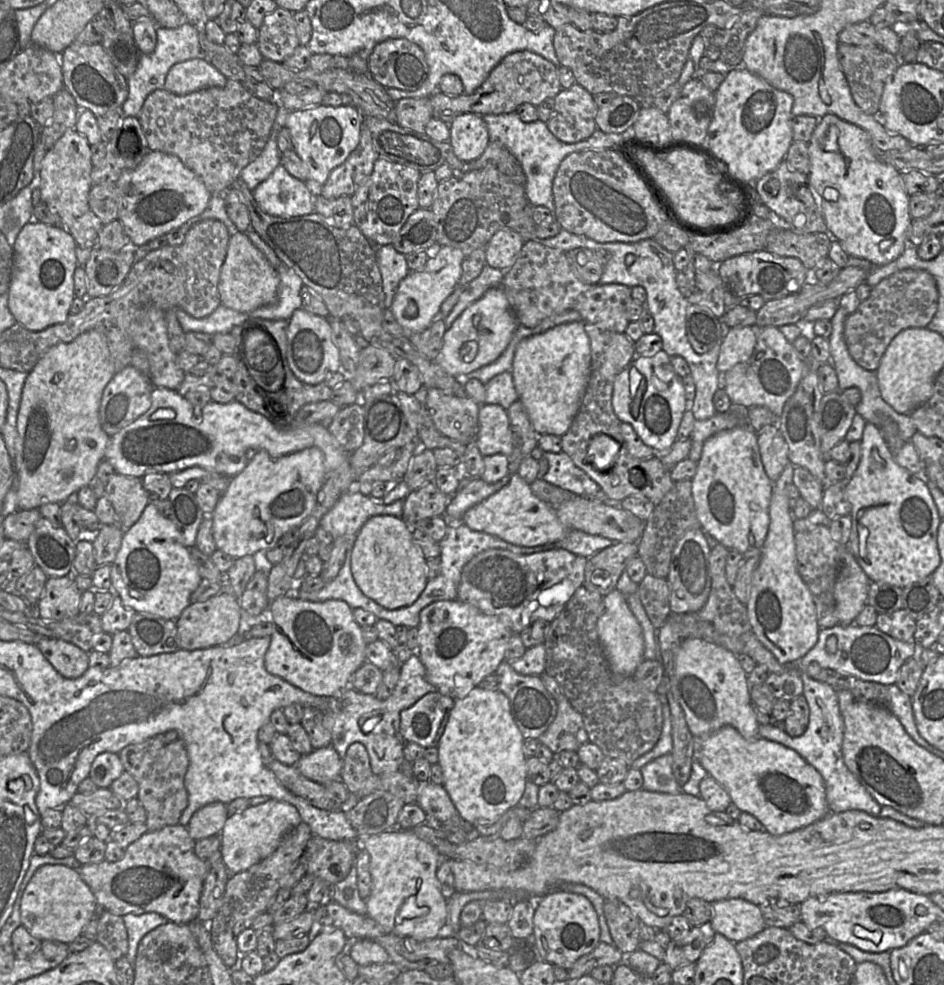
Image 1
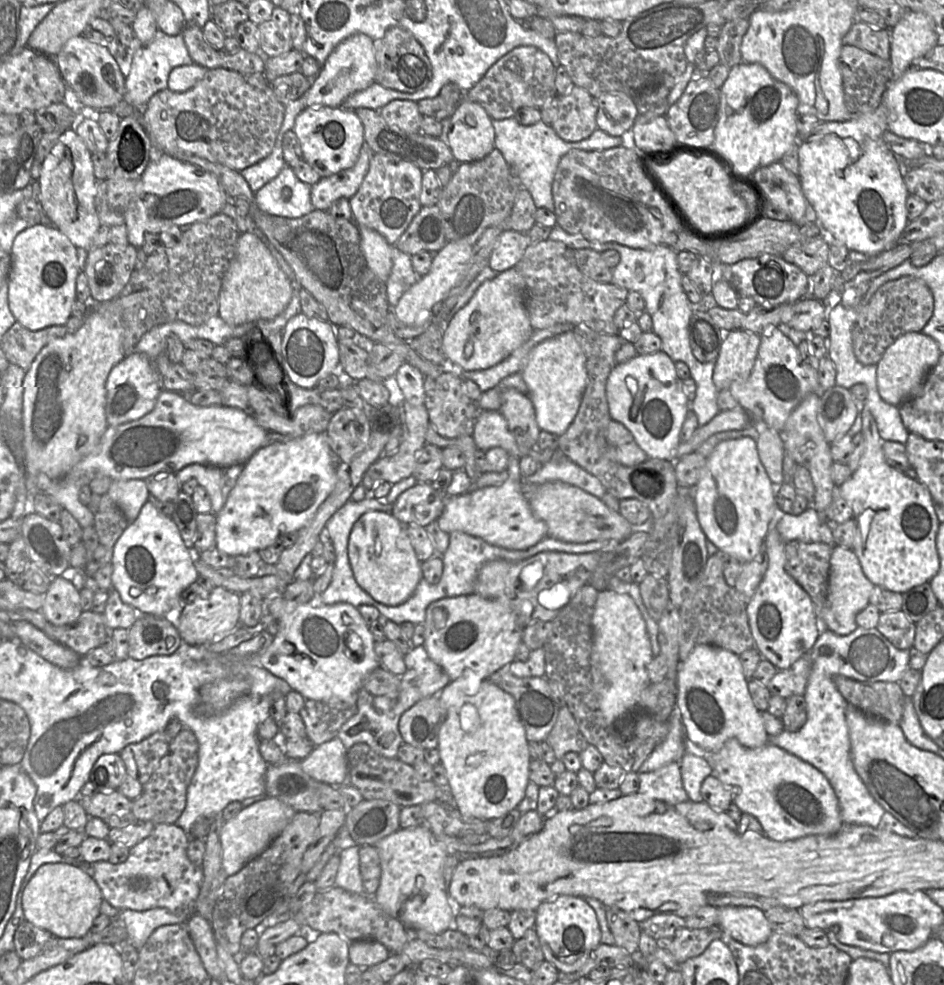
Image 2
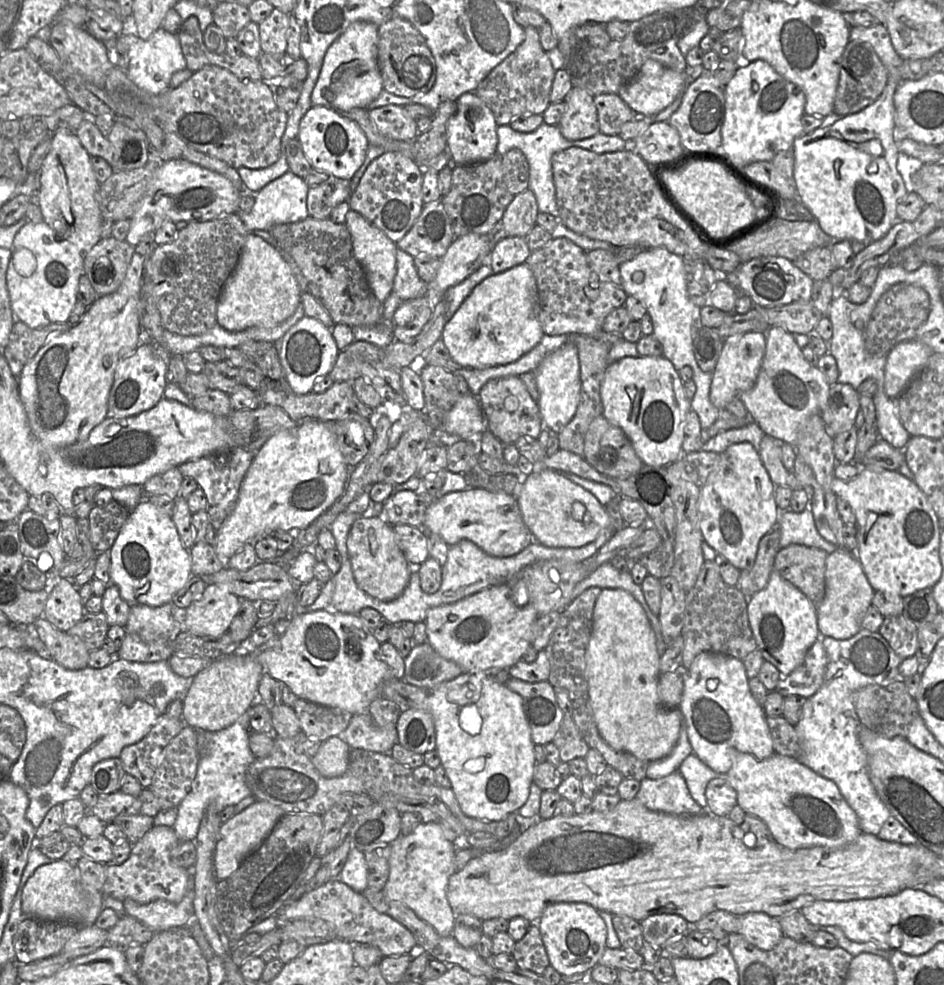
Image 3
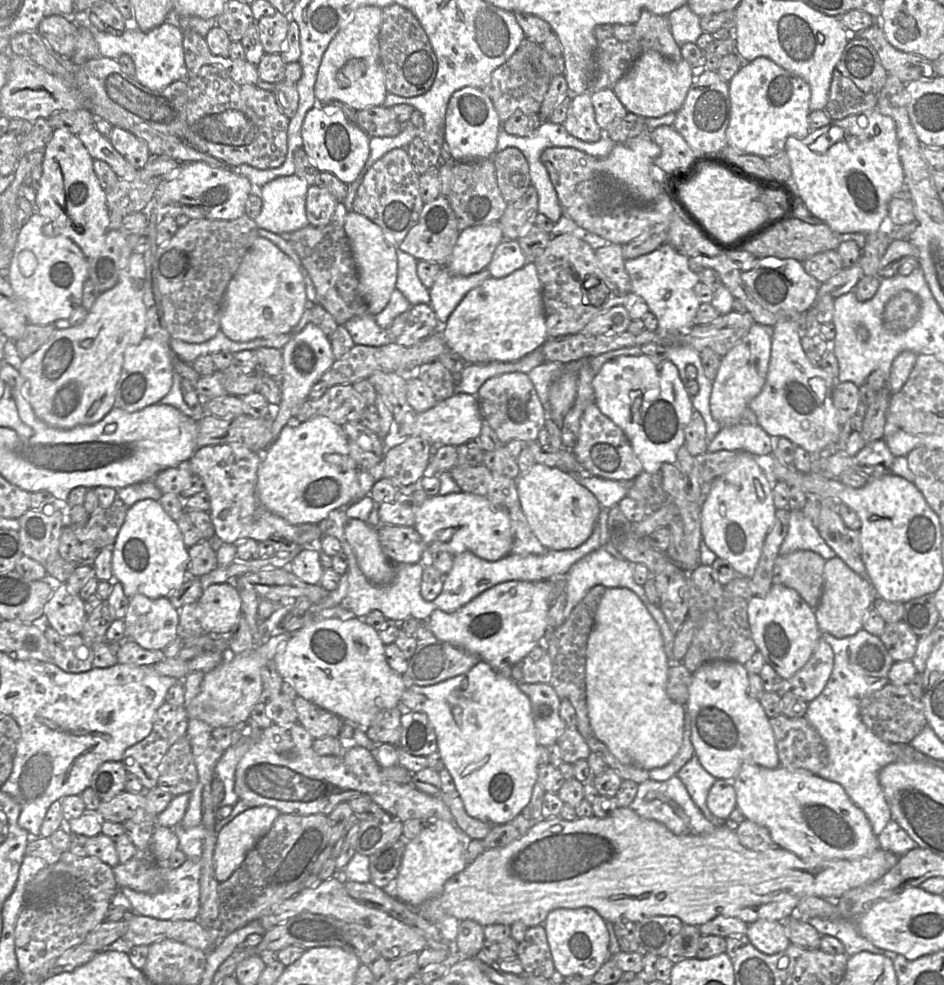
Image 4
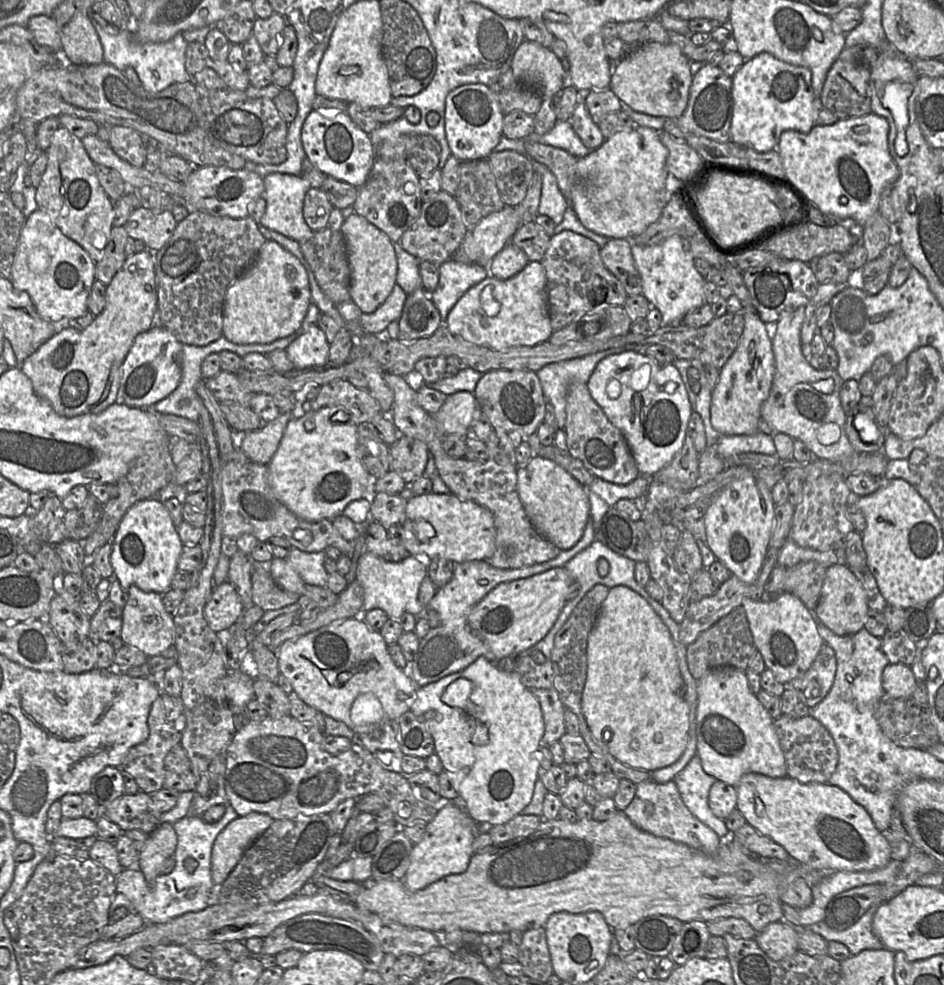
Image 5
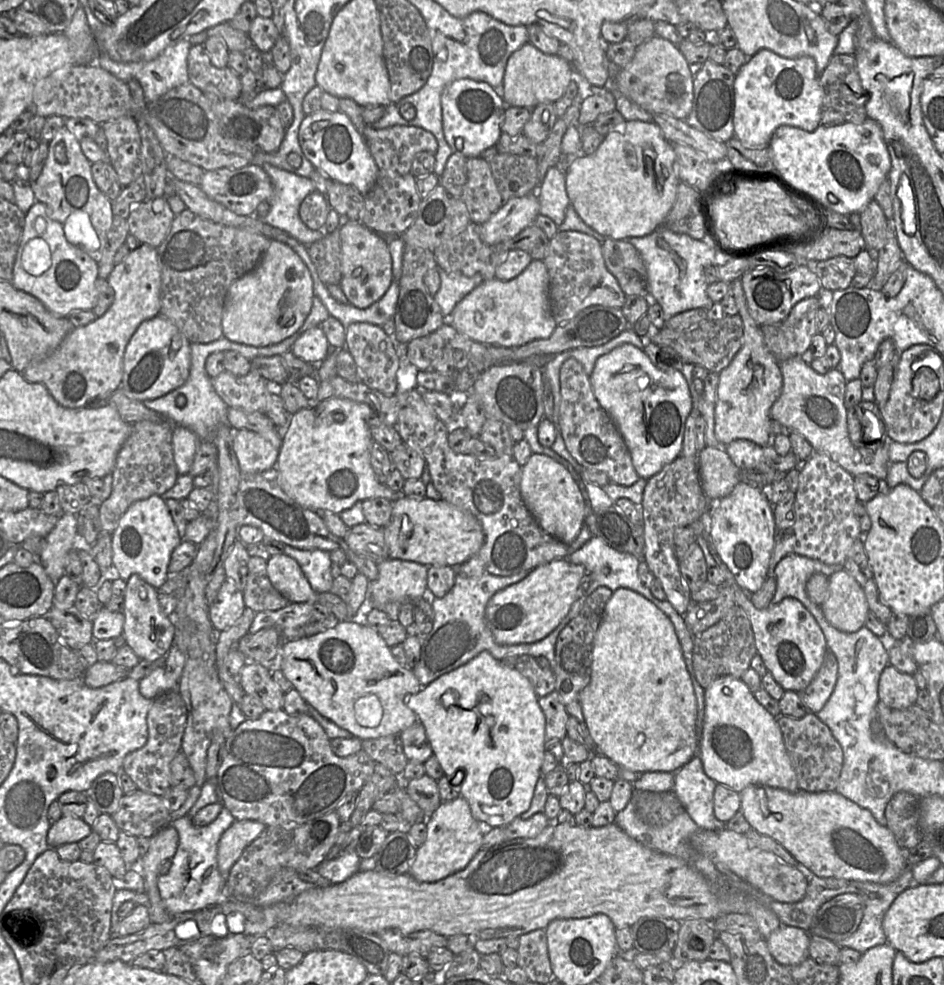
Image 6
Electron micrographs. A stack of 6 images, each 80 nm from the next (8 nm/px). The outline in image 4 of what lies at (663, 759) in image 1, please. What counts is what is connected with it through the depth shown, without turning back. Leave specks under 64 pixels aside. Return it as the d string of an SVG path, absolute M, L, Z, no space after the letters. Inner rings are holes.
M677 775L666 781L648 779L638 784L638 790L628 806L643 818L663 824L677 836L702 835L712 832L716 825L708 821L691 799L685 785Z

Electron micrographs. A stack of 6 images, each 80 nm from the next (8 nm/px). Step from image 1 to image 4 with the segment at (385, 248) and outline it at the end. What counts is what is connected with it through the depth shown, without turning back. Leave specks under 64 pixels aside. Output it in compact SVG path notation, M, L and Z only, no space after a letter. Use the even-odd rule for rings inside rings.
M396 249L397 279L395 289L399 290L411 305L429 304L430 294L417 275L417 259L412 255Z

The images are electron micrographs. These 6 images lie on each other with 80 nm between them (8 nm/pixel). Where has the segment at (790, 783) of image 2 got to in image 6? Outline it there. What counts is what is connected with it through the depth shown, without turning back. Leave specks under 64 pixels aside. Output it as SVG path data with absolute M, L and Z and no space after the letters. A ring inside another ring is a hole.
M749 785L743 789L739 795L741 799L740 811L751 827L758 833L769 836L781 844L796 859L798 862L796 867L798 867L805 876L810 877L807 872L811 872L813 875L822 878L832 877L837 879L887 884L897 879L908 867L906 863L906 851L898 845L893 833L887 828L887 826L880 825L869 810L860 807L856 803L839 794L837 791L812 793L804 790L798 790L797 792L789 792L768 786Z

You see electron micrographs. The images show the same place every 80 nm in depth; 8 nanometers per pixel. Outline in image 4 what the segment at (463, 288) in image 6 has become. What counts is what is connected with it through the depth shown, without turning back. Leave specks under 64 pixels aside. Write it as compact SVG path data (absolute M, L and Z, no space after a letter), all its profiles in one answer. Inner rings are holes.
M446 265L441 267L435 283L429 289L429 305L437 316L439 328L446 323L464 296L489 276L487 268L469 276L459 276L452 274Z

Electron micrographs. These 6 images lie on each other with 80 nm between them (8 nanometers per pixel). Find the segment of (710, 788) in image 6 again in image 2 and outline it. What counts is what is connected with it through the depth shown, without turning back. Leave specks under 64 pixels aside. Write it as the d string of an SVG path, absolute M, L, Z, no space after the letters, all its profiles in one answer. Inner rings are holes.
M690 748L679 761L683 787L693 802L702 802L701 786L703 781L713 774L709 756Z

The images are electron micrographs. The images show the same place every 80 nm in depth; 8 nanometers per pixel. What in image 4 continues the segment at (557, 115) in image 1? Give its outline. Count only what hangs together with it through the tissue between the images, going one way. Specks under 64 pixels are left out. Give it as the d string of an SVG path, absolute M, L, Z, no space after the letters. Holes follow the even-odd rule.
M590 92L572 95L572 103L563 125L569 134L584 142L601 139L603 130L596 122Z

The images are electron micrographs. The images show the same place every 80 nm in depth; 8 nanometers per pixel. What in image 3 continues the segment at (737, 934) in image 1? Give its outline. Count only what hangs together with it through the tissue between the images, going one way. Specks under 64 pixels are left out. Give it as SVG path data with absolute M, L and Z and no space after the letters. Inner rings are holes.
M749 912L740 916L737 933L762 950L771 950L784 936L778 918L764 912Z

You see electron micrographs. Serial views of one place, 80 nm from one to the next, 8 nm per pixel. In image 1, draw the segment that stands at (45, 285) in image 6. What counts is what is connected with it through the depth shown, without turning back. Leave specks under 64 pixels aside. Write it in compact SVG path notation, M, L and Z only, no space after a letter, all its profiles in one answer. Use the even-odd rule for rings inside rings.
M34 217L18 234L13 247L8 309L16 322L31 332L40 332L64 322L75 298L74 272L79 266L76 243L63 227L38 222Z

